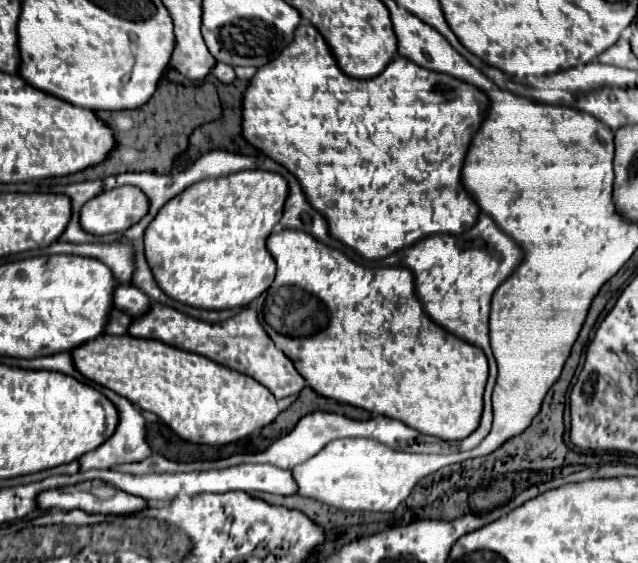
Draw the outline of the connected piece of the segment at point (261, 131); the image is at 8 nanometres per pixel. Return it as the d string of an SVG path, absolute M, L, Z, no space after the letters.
M301 21L299 27L295 29L295 37L289 43L289 47L285 47L271 63L267 63L267 67L257 69L257 73L251 77L251 81L243 93L243 121L241 121L243 131L241 131L241 135L247 143L251 143L255 149L259 149L263 155L273 159L275 163L287 165L287 171L291 171L299 179L299 185L301 185L309 205L325 217L329 235L333 239L351 247L355 253L359 253L365 259L383 259L383 257L387 257L403 247L409 247L409 245L417 243L419 239L435 235L435 233L459 235L459 233L471 229L473 223L477 221L479 207L475 205L475 201L469 197L469 193L461 185L461 167L463 167L471 137L475 135L475 131L479 129L481 121L487 115L487 107L489 107L487 101L489 101L487 95L483 91L479 91L477 87L473 87L465 81L459 81L451 75L423 69L405 57L395 57L385 67L385 71L373 79L353 79L337 67L337 61L335 61L331 49L327 47L325 39L321 37L321 33L309 21Z

